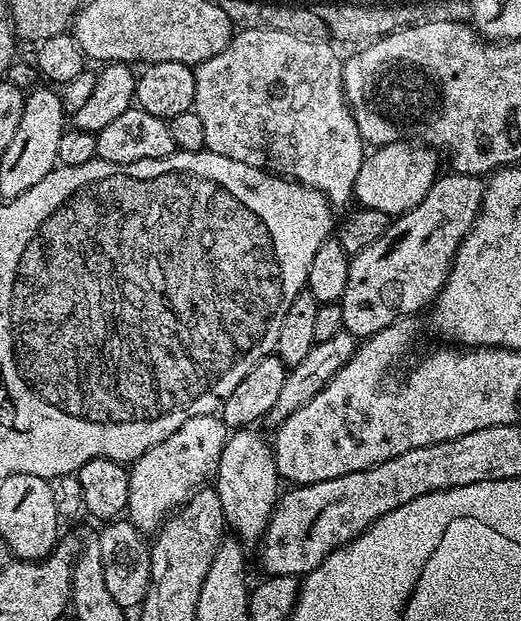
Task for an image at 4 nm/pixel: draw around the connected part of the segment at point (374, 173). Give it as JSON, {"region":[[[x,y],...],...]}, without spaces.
{"region":[[[399,140],[394,144],[379,145],[365,155],[362,170],[358,170],[352,191],[355,203],[362,208],[382,210],[390,218],[403,216],[414,210],[414,206],[426,198],[430,186],[434,186],[441,171],[439,159],[441,157],[433,149],[419,142]]]}

